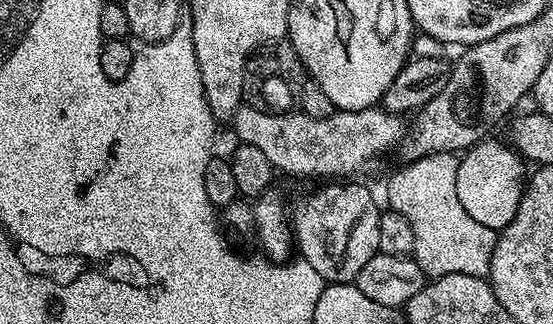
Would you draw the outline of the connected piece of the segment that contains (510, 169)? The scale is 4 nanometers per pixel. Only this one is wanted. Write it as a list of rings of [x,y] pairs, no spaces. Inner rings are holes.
[[[481,139],[459,158],[458,203],[470,215],[470,219],[497,231],[505,229],[518,211],[520,196],[526,184],[525,162],[511,144],[503,140]],[[504,144],[504,145],[503,145]]]

